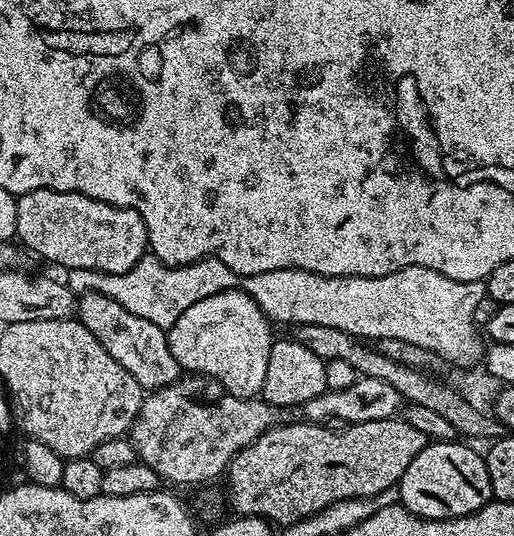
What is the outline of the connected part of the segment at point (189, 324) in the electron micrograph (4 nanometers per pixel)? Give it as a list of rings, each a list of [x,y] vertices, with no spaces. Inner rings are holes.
[[[240,288],[229,289],[226,293],[211,295],[207,299],[199,299],[175,319],[175,323],[167,331],[171,355],[181,364],[182,370],[194,369],[197,373],[206,373],[209,377],[217,377],[219,384],[225,388],[224,392],[230,397],[253,399],[260,394],[263,379],[267,376],[267,361],[269,352],[275,340],[274,326],[265,312],[261,310],[254,297]]]

